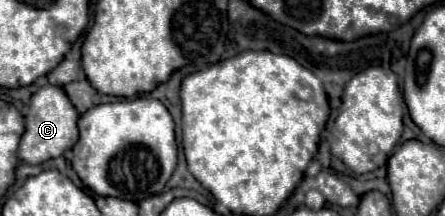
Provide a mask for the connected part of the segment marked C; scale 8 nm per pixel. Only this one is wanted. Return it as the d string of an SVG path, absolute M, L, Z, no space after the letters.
M45 85L37 89L31 97L29 113L25 117L25 133L19 143L19 157L29 165L39 165L47 159L61 157L77 143L77 119L79 113L61 87Z

